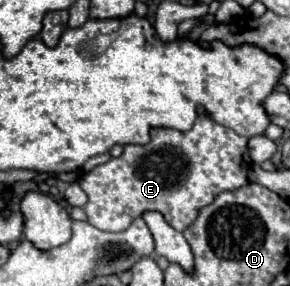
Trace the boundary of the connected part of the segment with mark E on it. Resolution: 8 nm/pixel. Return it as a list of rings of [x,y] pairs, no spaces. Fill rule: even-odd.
[[[200,114],[196,118],[194,128],[188,132],[156,128],[150,132],[150,136],[152,136],[152,140],[146,146],[128,144],[120,158],[112,158],[110,162],[96,166],[94,170],[90,170],[78,178],[80,188],[88,194],[84,212],[88,216],[88,222],[94,224],[96,228],[108,230],[108,232],[122,232],[132,224],[132,220],[140,218],[142,212],[158,210],[164,214],[166,222],[172,228],[182,232],[196,220],[198,210],[208,206],[220,192],[236,190],[236,188],[242,188],[248,184],[248,171],[252,161],[249,150],[246,148],[246,138],[238,135],[232,129],[212,122],[204,114]]]

